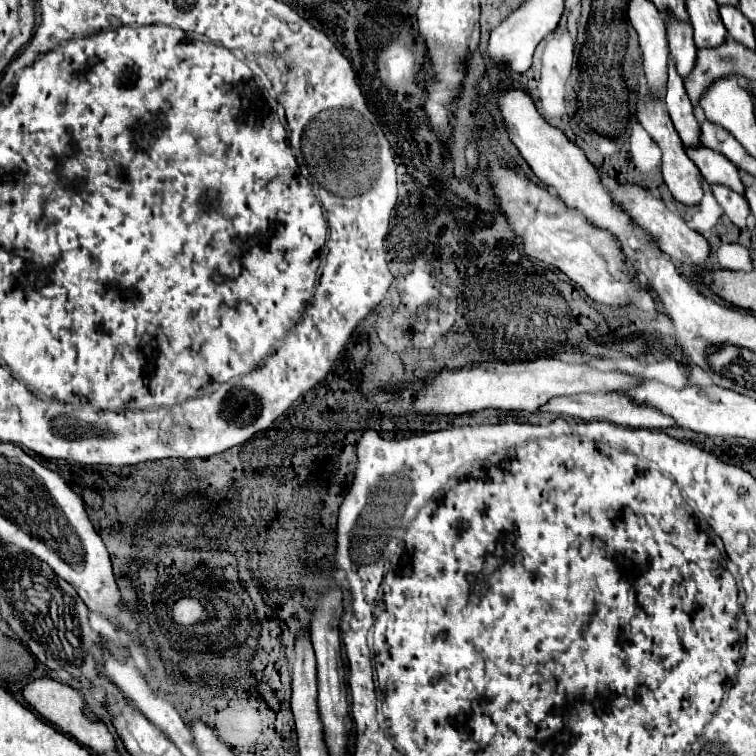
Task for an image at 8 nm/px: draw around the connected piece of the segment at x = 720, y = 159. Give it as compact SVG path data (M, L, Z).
M686 147L686 153L702 173L702 177L712 185L726 185L738 193L742 193L742 181L738 175L738 167L732 165L722 153L710 147Z

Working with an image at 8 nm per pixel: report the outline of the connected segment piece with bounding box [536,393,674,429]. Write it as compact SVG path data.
M582 393L582 395L572 395L572 397L556 397L550 399L550 403L544 403L542 407L538 407L536 413L552 413L552 415L568 415L568 417L578 417L584 421L608 421L608 423L616 423L622 427L644 427L644 429L666 429L674 425L674 419L670 419L668 415L662 415L650 407L638 407L634 405L628 397L620 395L620 393Z

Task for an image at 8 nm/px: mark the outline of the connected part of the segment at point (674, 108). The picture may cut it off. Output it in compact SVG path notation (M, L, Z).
M670 59L668 63L668 91L666 91L666 97L664 97L666 105L668 105L668 111L670 111L670 119L682 139L682 143L686 145L698 145L700 139L698 139L698 121L694 117L694 107L686 95L686 89L684 89L684 81L682 77L678 75L676 71L676 65L674 61Z

